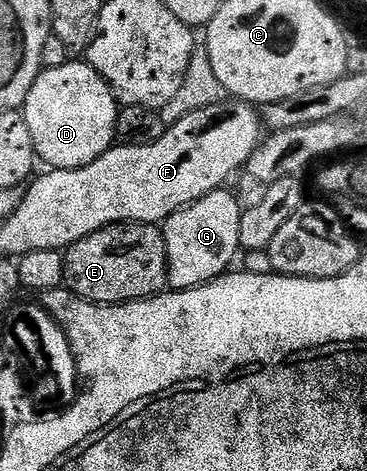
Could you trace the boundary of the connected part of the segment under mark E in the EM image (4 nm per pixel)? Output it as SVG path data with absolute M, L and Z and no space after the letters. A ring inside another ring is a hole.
M129 222L118 226L107 226L105 230L94 232L73 246L64 254L66 286L78 298L88 302L98 302L101 306L115 306L121 302L138 302L145 298L155 298L165 293L168 286L170 267L168 253L161 227L156 224Z

